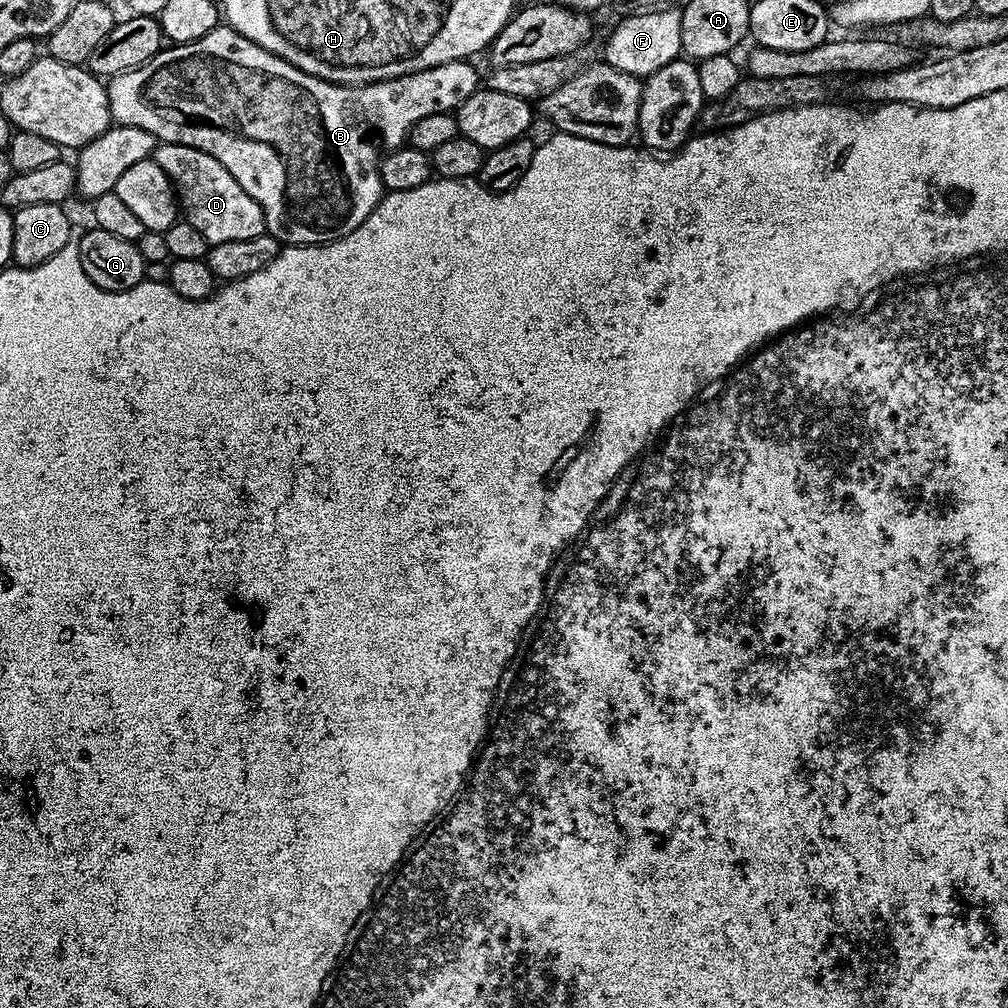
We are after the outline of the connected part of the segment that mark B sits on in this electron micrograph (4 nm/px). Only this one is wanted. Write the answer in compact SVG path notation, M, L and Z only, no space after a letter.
M218 26L214 30L210 30L210 34L206 34L201 40L195 40L189 44L172 44L161 47L159 54L150 58L142 66L111 77L107 81L106 87L112 119L117 125L126 128L141 128L156 137L157 141L190 146L218 158L218 162L222 162L222 166L226 166L226 170L230 170L230 174L234 174L238 186L242 186L242 190L246 190L246 194L250 194L250 198L254 198L254 202L258 202L258 206L262 206L267 235L279 240L281 245L295 246L298 244L328 244L331 240L337 240L358 230L358 226L362 226L362 222L366 222L368 215L376 209L378 202L386 194L380 177L382 149L405 147L412 128L419 120L430 114L452 112L459 108L462 102L466 102L466 98L470 98L470 94L477 92L481 84L482 76L476 73L475 66L468 60L451 60L442 66L434 66L430 70L406 74L393 80L379 80L376 84L351 86L331 84L330 81L318 78L314 74L306 74L302 70L298 70L298 66L270 54L270 50L262 50L262 46L250 42L250 38L246 38L238 30Z

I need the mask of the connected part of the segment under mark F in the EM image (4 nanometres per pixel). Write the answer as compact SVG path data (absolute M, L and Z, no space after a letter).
M673 6L653 12L637 12L623 17L624 21L608 36L603 63L614 66L631 76L647 78L654 70L662 70L666 62L677 59L682 52L681 9Z

